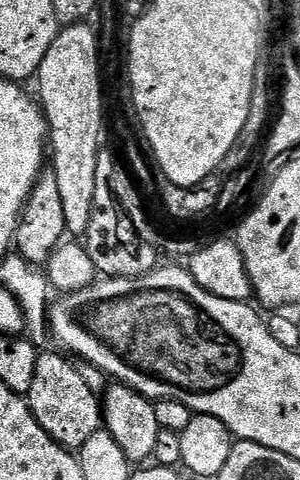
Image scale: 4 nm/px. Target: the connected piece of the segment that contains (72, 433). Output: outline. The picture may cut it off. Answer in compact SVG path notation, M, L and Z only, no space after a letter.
M39 353L36 360L36 372L32 372L32 388L28 395L30 411L34 418L61 446L71 452L81 451L84 444L98 430L103 429L103 407L99 395L84 384L75 363L65 353Z

